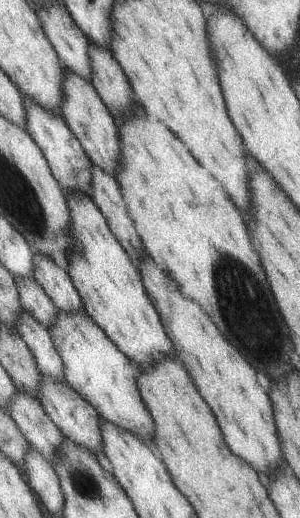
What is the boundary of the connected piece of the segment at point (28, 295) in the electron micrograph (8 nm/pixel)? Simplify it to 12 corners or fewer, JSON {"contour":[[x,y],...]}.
{"contour":[[16,277],[22,310],[49,328],[58,310],[31,278]]}

